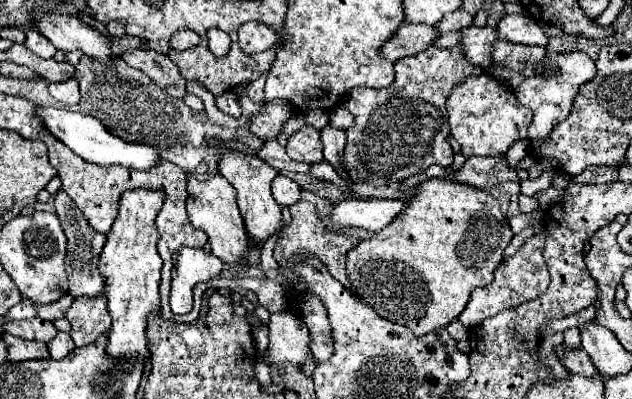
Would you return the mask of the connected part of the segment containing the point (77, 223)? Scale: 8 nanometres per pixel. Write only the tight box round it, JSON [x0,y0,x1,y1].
[55,189,107,296]

